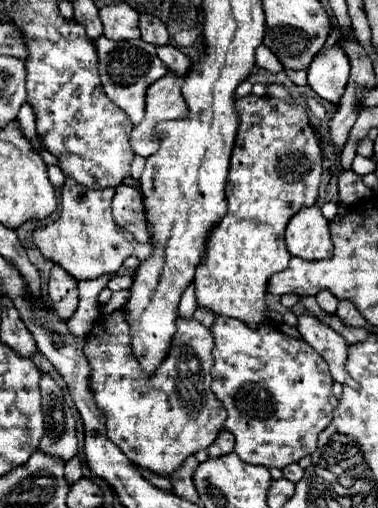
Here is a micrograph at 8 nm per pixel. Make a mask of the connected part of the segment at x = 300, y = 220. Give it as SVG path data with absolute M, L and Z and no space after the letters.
M301 208L287 224L285 246L291 256L303 260L327 260L333 256L333 242L329 234L329 222L321 214L321 208Z

